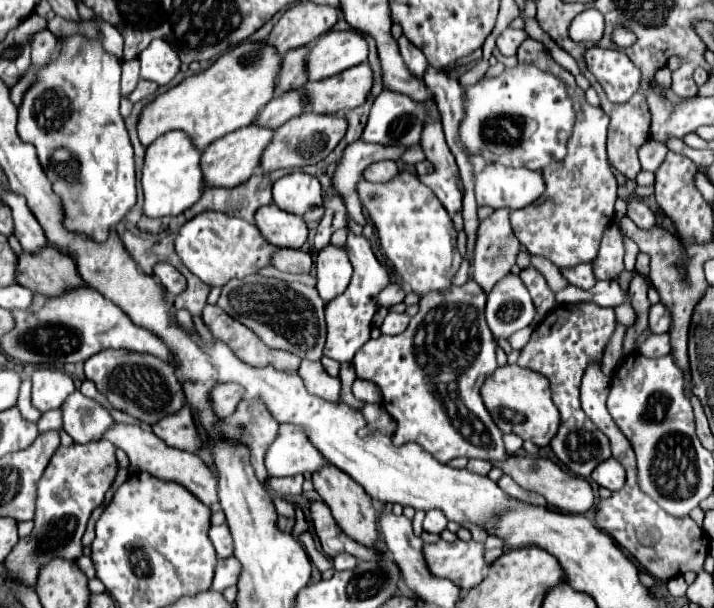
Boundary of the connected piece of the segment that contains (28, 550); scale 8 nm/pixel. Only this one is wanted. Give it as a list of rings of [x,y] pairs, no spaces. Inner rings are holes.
[[[97,441],[87,445],[59,447],[51,457],[41,481],[37,483],[37,513],[35,529],[29,537],[19,539],[9,557],[5,569],[15,581],[35,585],[39,567],[49,563],[53,557],[77,559],[83,555],[81,537],[85,533],[89,515],[103,503],[107,489],[111,487],[119,465],[115,459],[115,445],[109,441]]]

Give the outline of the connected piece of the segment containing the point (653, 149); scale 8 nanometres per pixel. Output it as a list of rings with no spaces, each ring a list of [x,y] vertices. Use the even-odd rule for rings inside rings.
[[[649,139],[647,143],[641,145],[639,149],[639,161],[641,161],[641,167],[647,169],[647,171],[655,171],[659,167],[659,163],[665,159],[667,155],[667,145],[661,143],[661,141],[655,141],[655,139]]]

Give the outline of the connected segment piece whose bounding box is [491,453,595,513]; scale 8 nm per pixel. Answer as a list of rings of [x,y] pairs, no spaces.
[[[515,453],[515,457],[507,457],[507,461],[491,461],[491,465],[499,467],[505,475],[509,475],[523,489],[529,489],[529,491],[543,495],[551,507],[557,507],[563,513],[587,513],[593,507],[595,495],[593,495],[591,485],[583,477],[577,477],[573,473],[563,471],[559,465],[555,465],[549,459]]]

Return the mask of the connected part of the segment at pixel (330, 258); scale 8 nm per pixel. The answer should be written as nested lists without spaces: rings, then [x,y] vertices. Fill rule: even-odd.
[[[325,245],[317,255],[317,291],[325,303],[335,295],[341,295],[351,279],[351,263],[343,247]]]

